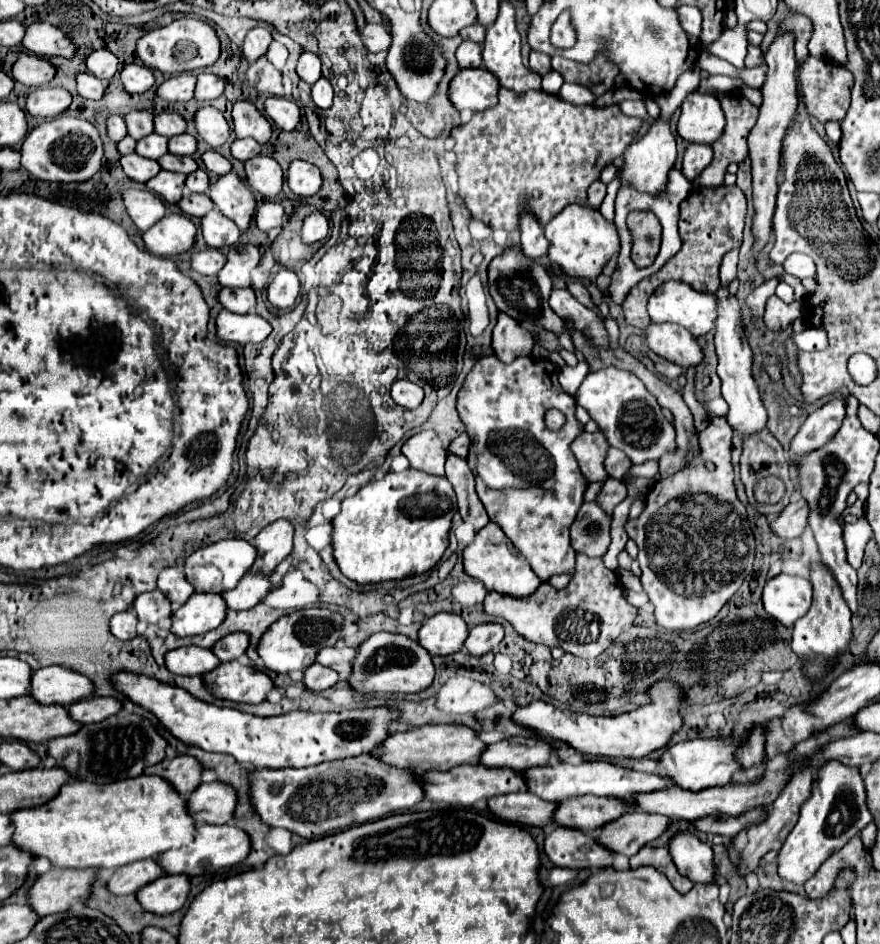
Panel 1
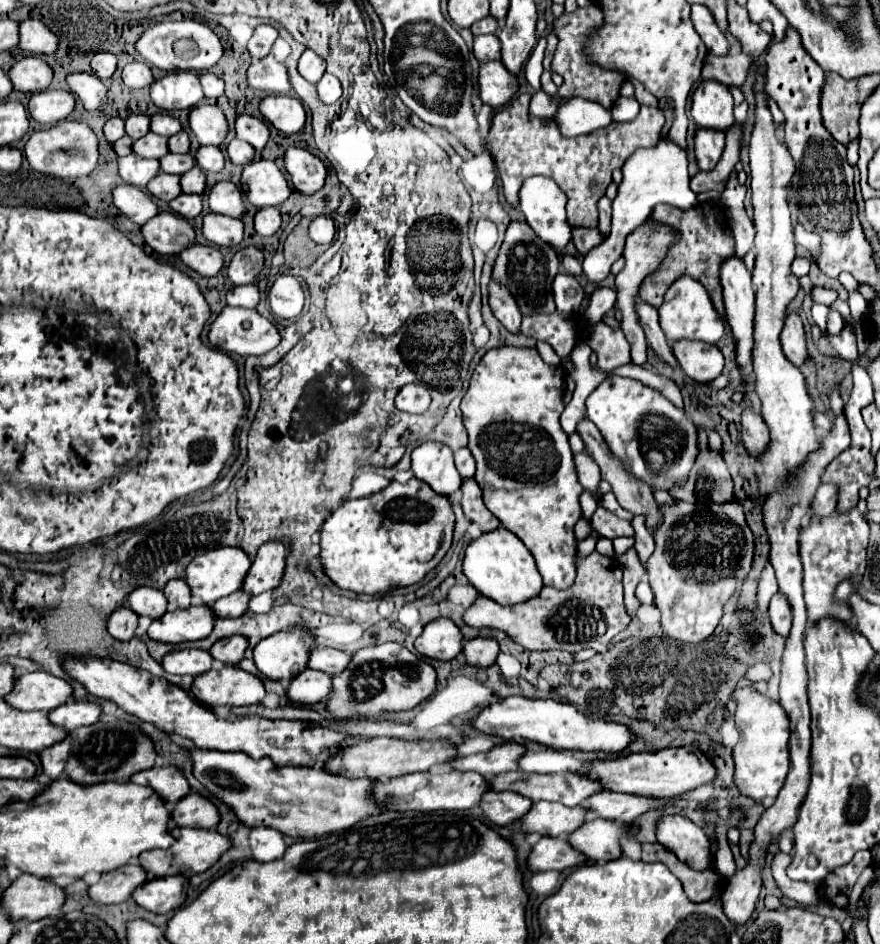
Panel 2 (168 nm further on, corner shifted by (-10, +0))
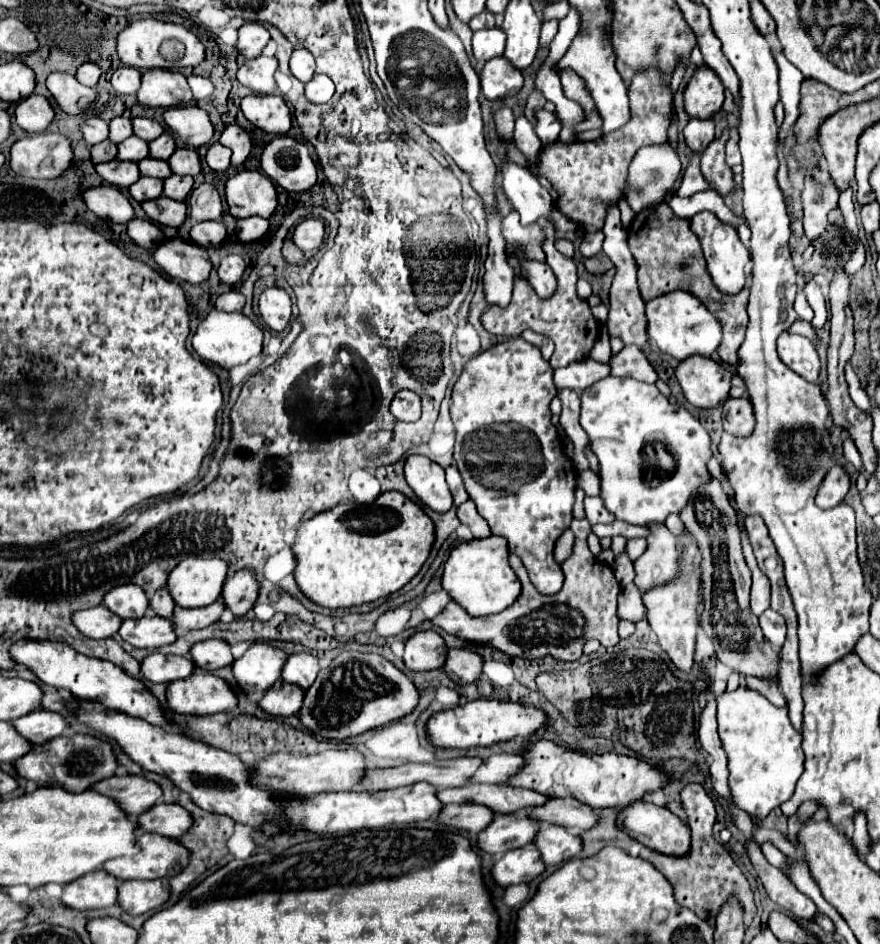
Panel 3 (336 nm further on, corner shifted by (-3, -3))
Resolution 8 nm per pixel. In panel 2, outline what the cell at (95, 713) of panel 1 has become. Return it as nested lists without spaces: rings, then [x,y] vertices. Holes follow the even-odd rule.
[[[70,700],[64,703],[64,707],[56,707],[54,711],[48,713],[48,721],[56,727],[62,727],[66,731],[72,731],[76,727],[92,725],[100,717],[100,707],[96,703],[78,703]]]

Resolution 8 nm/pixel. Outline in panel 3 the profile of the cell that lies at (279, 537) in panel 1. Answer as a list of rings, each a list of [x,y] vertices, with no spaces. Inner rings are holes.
[[[239,570],[227,578],[223,586],[223,602],[225,606],[239,618],[245,616],[259,596],[259,582],[253,570]]]

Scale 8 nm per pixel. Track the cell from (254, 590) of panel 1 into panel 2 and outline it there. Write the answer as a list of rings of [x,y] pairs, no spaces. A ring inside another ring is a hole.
[[[234,591],[232,595],[226,595],[224,599],[218,599],[210,609],[214,611],[214,617],[240,617],[248,609],[250,595],[244,595],[244,591]]]

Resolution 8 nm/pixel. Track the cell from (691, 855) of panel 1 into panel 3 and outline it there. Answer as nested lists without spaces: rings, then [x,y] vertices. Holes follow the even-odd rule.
[[[633,802],[629,804],[617,818],[619,826],[623,826],[623,830],[627,828],[627,834],[631,838],[635,838],[637,842],[641,842],[643,846],[657,850],[661,854],[687,854],[689,846],[691,846],[691,834],[689,828],[685,826],[683,820],[679,820],[679,816],[675,816],[673,812],[669,812],[667,808],[649,804],[649,802]]]

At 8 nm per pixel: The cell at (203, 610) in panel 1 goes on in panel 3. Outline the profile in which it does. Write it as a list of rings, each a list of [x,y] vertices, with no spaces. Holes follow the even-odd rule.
[[[143,616],[139,620],[125,620],[119,634],[135,648],[155,650],[165,644],[173,644],[177,640],[173,620]]]

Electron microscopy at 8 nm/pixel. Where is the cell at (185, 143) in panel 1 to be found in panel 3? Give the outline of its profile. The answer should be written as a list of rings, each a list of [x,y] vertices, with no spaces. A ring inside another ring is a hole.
[[[161,134],[153,142],[149,142],[149,156],[157,160],[169,160],[171,154],[175,152],[175,140],[169,134]]]

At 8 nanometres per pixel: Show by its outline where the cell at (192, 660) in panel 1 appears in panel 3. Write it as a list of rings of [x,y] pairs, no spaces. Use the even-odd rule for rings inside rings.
[[[153,652],[141,662],[141,672],[151,682],[173,682],[191,676],[195,672],[195,664],[191,658]]]

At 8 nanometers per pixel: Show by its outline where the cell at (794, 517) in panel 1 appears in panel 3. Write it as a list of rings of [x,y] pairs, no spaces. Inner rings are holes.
[[[833,466],[823,478],[815,502],[823,510],[827,510],[827,508],[841,504],[841,500],[845,498],[847,492],[849,492],[849,474],[843,468]]]

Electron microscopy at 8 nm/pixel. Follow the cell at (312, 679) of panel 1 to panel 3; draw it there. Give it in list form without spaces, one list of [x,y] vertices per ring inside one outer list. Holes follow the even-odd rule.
[[[275,682],[267,694],[261,698],[259,706],[273,716],[291,716],[301,710],[301,702],[305,698],[305,690],[299,686],[289,686],[287,682]]]

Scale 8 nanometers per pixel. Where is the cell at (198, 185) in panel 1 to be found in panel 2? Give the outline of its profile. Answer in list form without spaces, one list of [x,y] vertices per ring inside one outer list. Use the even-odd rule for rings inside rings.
[[[192,167],[190,171],[186,171],[180,177],[180,187],[182,187],[182,193],[198,193],[198,195],[202,195],[204,189],[206,189],[204,171],[200,171],[200,167]]]

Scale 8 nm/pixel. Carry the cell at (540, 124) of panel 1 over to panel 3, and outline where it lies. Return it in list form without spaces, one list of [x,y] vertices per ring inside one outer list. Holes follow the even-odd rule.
[[[647,70],[647,72],[635,74],[633,82],[629,84],[629,100],[631,100],[631,118],[625,126],[621,126],[621,130],[617,130],[613,134],[605,134],[605,138],[601,138],[601,140],[589,140],[589,142],[555,140],[551,144],[545,144],[541,148],[533,168],[527,164],[527,158],[523,156],[523,152],[515,146],[513,110],[501,108],[493,114],[495,130],[497,130],[501,144],[507,150],[507,158],[513,158],[513,162],[531,170],[531,174],[537,176],[543,186],[549,186],[549,194],[553,196],[557,210],[563,216],[567,216],[571,222],[579,224],[585,232],[599,230],[605,220],[607,204],[617,202],[619,194],[623,194],[627,166],[629,166],[633,154],[641,146],[663,144],[667,140],[673,98],[671,98],[669,86],[661,84],[661,74],[657,70]]]

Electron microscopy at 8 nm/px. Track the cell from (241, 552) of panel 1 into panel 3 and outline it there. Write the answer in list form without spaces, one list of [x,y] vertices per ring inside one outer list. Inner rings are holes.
[[[185,558],[179,566],[169,574],[167,590],[171,592],[173,600],[181,608],[201,608],[213,604],[223,590],[223,582],[227,578],[229,564],[221,562],[219,558]]]

